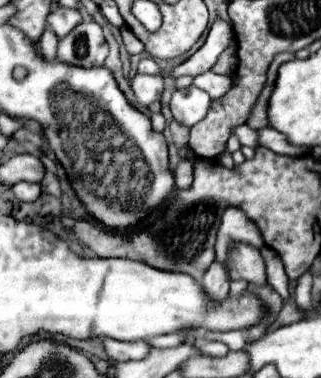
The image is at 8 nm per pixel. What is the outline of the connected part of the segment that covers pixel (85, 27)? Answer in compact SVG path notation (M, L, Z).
M82 22L58 44L58 60L70 66L96 68L104 66L108 56L108 44L102 28L96 22Z

